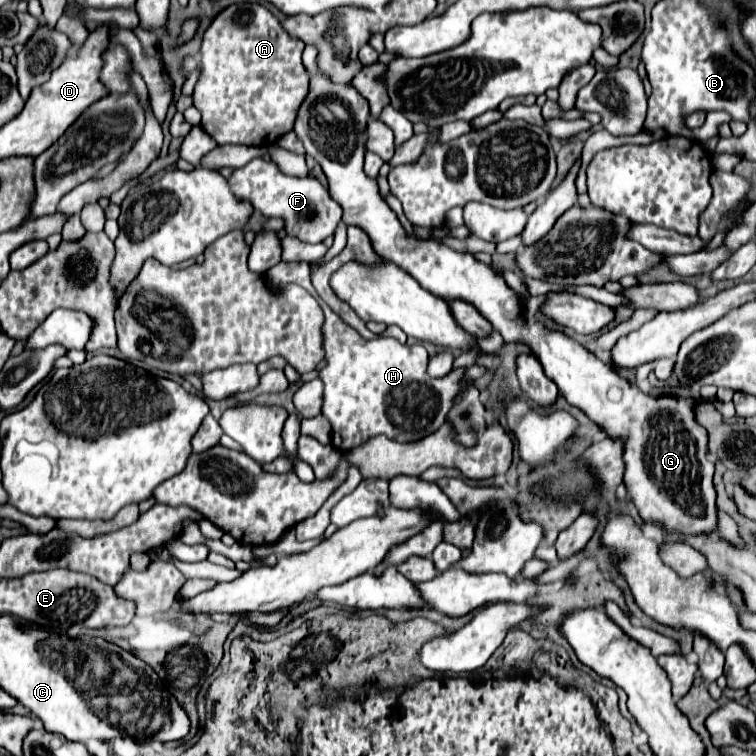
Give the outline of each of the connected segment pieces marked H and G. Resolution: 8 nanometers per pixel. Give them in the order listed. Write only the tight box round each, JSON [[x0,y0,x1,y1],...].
[[319,303,473,451],[295,47,717,541]]

